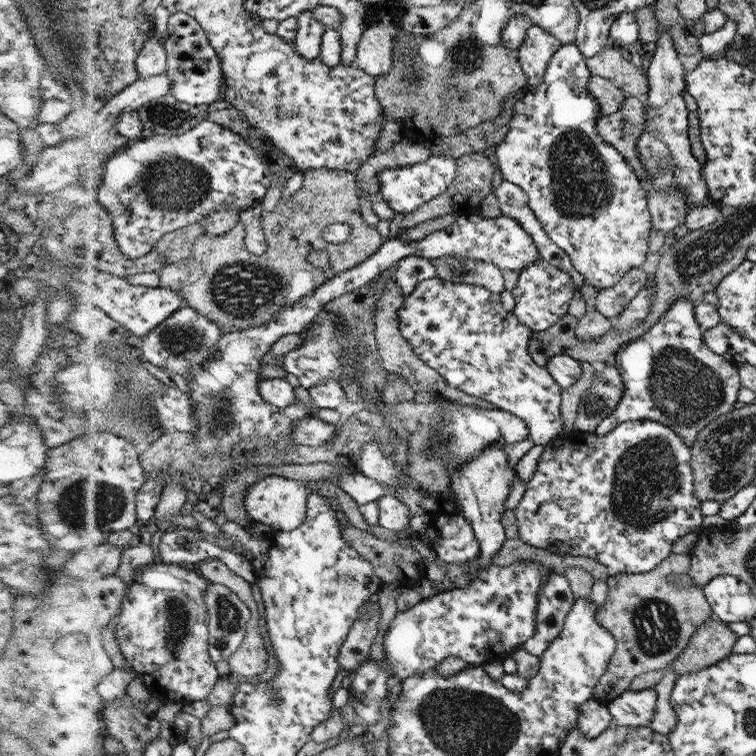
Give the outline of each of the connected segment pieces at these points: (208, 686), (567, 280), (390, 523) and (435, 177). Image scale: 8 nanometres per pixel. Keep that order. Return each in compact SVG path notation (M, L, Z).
M152 562L147 563L136 576L136 583L130 587L129 594L125 596L123 602L123 608L121 610L120 618L117 628L118 642L121 644L122 652L125 654L126 665L125 667L133 669L138 673L146 684L147 690L152 696L158 698L161 704L189 704L198 700L206 700L212 694L216 685L221 681L222 676L216 668L216 662L213 660L213 656L210 653L211 646L211 628L210 628L210 608L208 602L206 602L206 593L210 589L210 582L204 576L200 574L197 567L190 567L189 565L177 565L170 563L153 564Z
M538 259L526 265L519 272L518 282L511 292L515 300L513 313L533 331L546 330L569 312L569 306L575 297L577 287L568 272L546 262L544 259Z
M392 494L377 498L375 501L378 504L379 525L396 531L401 537L408 538L410 509Z
M430 156L428 161L402 168L388 168L378 172L379 198L385 200L388 206L400 217L414 213L422 205L445 192L457 178L457 159L452 156Z

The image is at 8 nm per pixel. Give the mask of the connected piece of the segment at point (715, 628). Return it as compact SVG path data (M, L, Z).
M709 619L694 632L686 649L668 667L680 675L716 665L733 653L738 638L728 624Z

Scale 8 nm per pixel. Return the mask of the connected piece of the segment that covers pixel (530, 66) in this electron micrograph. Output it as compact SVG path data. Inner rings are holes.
M533 24L527 30L525 40L517 48L517 52L531 88L542 84L549 62L561 46L560 40L540 26Z

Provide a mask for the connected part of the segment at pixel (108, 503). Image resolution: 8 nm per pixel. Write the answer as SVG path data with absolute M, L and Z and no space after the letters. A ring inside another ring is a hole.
M110 432L96 434L94 438L82 435L49 448L46 453L45 480L38 491L44 538L52 548L63 548L71 556L80 548L97 547L110 542L112 533L129 531L138 524L138 494L149 476L132 440L128 442L126 437L120 438Z

